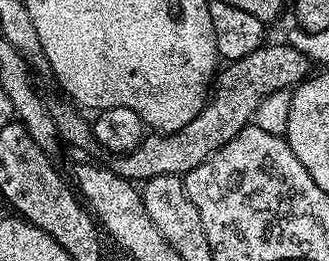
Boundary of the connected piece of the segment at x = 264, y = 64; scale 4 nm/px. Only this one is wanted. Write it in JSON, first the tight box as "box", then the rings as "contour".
{"box":[108,43,310,183],"contour":[[[269,43],[251,51],[251,55],[243,59],[228,62],[216,74],[211,96],[203,111],[199,111],[199,115],[195,115],[187,127],[174,133],[150,132],[141,140],[139,147],[135,147],[135,151],[110,156],[108,168],[134,183],[147,182],[155,175],[184,175],[191,172],[199,167],[199,163],[203,163],[203,159],[219,151],[223,143],[235,139],[235,135],[239,135],[239,131],[254,120],[259,103],[268,93],[279,93],[300,85],[310,76],[309,67],[309,57],[288,43]]]}

